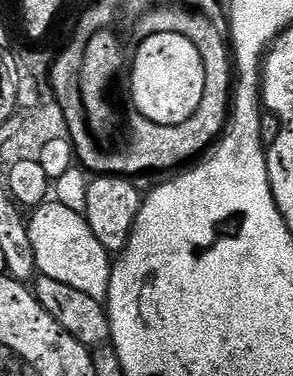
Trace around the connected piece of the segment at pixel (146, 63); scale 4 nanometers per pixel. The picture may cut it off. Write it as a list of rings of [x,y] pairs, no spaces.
[[[173,32],[146,36],[139,42],[140,49],[130,60],[135,111],[155,124],[178,126],[194,114],[206,87],[206,70],[198,46],[194,46],[190,38],[182,38],[182,34]]]

